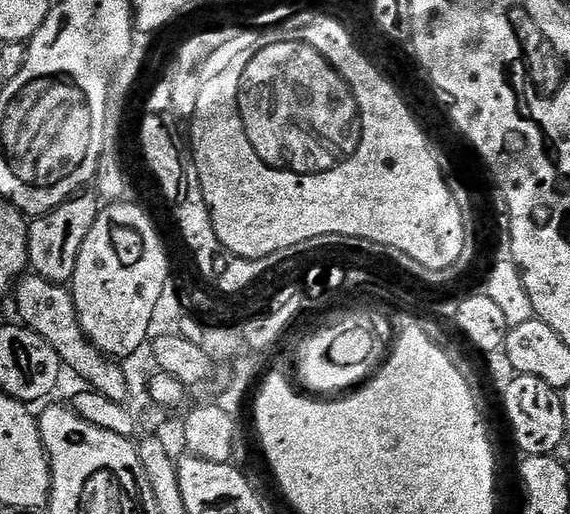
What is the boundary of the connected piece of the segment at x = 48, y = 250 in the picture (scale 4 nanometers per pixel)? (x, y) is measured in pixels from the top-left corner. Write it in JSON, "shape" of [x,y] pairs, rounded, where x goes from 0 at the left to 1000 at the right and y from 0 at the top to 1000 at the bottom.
{"shape":[[[147,379],[125,383],[89,412],[65,418],[58,426],[63,430],[49,436],[49,512],[61,535],[93,545],[96,553],[118,554],[125,547],[137,494],[144,486],[144,471],[151,471],[151,455],[158,455],[158,440],[165,440],[168,418],[179,403],[177,391],[167,379]]]}

